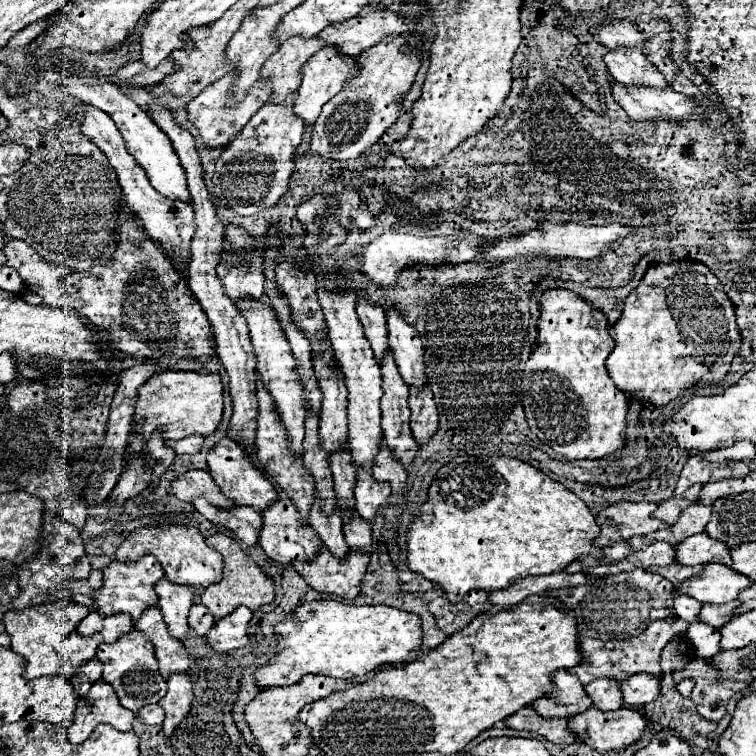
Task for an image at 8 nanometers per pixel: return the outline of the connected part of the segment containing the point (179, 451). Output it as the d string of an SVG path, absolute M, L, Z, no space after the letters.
M190 435L190 437L184 437L184 439L180 439L180 441L166 441L166 445L168 445L170 449L174 449L176 455L194 455L194 453L200 451L202 441L204 441L204 437L200 437L200 435Z

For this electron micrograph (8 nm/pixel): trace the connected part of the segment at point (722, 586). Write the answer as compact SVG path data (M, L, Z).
M710 563L700 575L686 579L684 583L674 585L674 595L688 595L700 603L728 603L750 585L750 579L734 569Z

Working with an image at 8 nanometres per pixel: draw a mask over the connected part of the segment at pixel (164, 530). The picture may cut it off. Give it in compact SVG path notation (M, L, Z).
M154 525L154 527L140 527L132 531L124 543L116 551L116 559L140 559L142 555L154 555L160 565L166 571L166 577L178 585L188 585L188 587L208 587L214 585L222 579L222 555L214 549L210 549L204 543L204 537L200 531L192 525Z

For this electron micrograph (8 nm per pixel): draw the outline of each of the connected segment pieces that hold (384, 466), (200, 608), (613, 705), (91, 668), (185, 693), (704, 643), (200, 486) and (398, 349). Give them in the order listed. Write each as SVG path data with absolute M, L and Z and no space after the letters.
M380 443L380 451L376 455L376 463L372 463L372 475L376 481L390 481L392 491L400 491L406 487L406 469L404 465L388 451L386 443Z
M194 603L194 605L190 607L188 625L194 629L194 633L206 635L208 629L214 625L214 617L208 613L208 609L206 609L202 603Z
M602 677L602 679L596 679L596 681L588 683L584 689L600 711L616 711L616 709L622 707L620 683L614 681L614 679Z
M92 657L86 665L82 665L80 669L74 671L74 677L80 677L80 679L72 679L76 691L80 691L80 695L86 695L88 689L90 689L90 685L96 683L102 677L100 661L96 657Z
M176 673L168 677L168 693L160 699L160 707L166 711L166 719L162 723L164 733L168 737L174 735L176 725L186 717L192 703L192 683L186 673Z
M700 621L690 623L690 637L688 637L688 629L686 629L684 637L690 643L696 657L712 659L720 651L720 647L718 647L720 645L720 631L706 625L706 623L700 623Z
M192 469L172 481L172 493L182 501L192 501L198 495L204 495L210 503L220 509L232 509L232 499L224 499L222 491L216 487L216 481L206 469Z
M394 307L386 311L388 317L388 341L394 351L394 361L400 369L402 379L408 385L422 387L426 383L424 375L424 347L416 329L404 321L404 315Z

